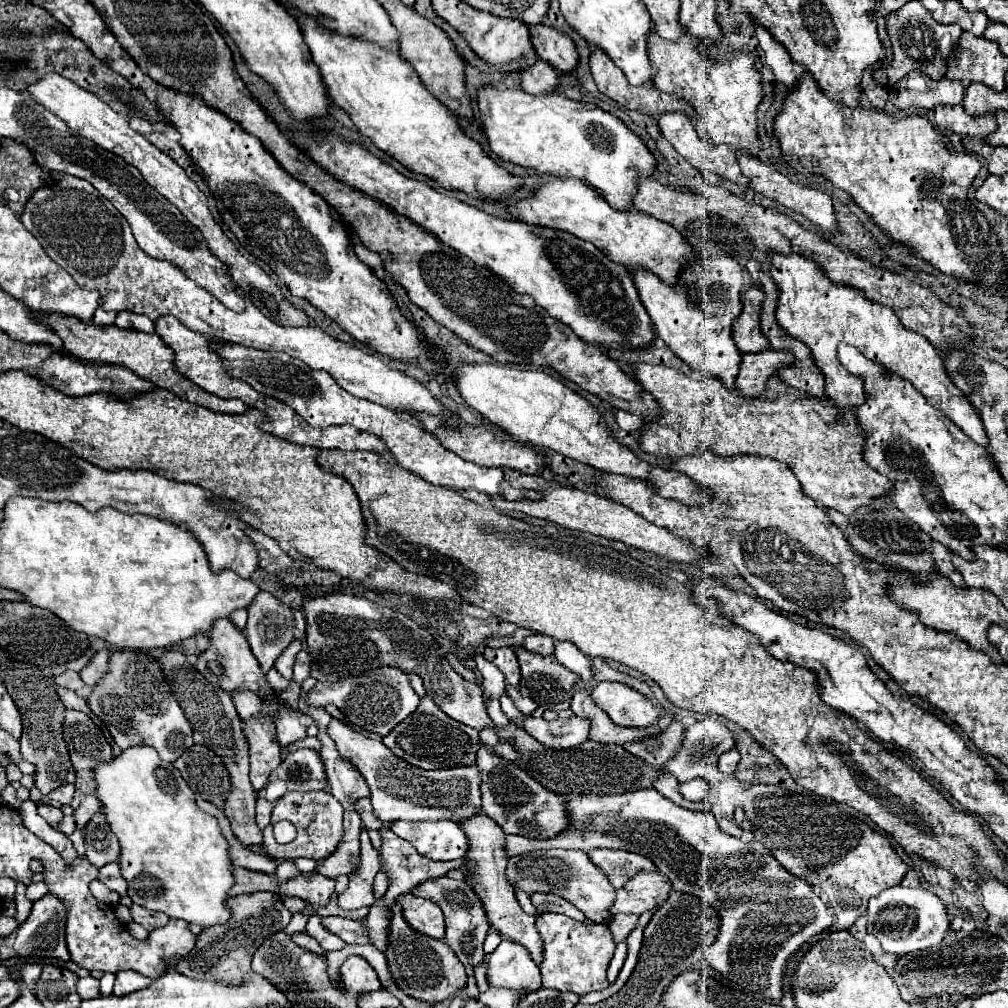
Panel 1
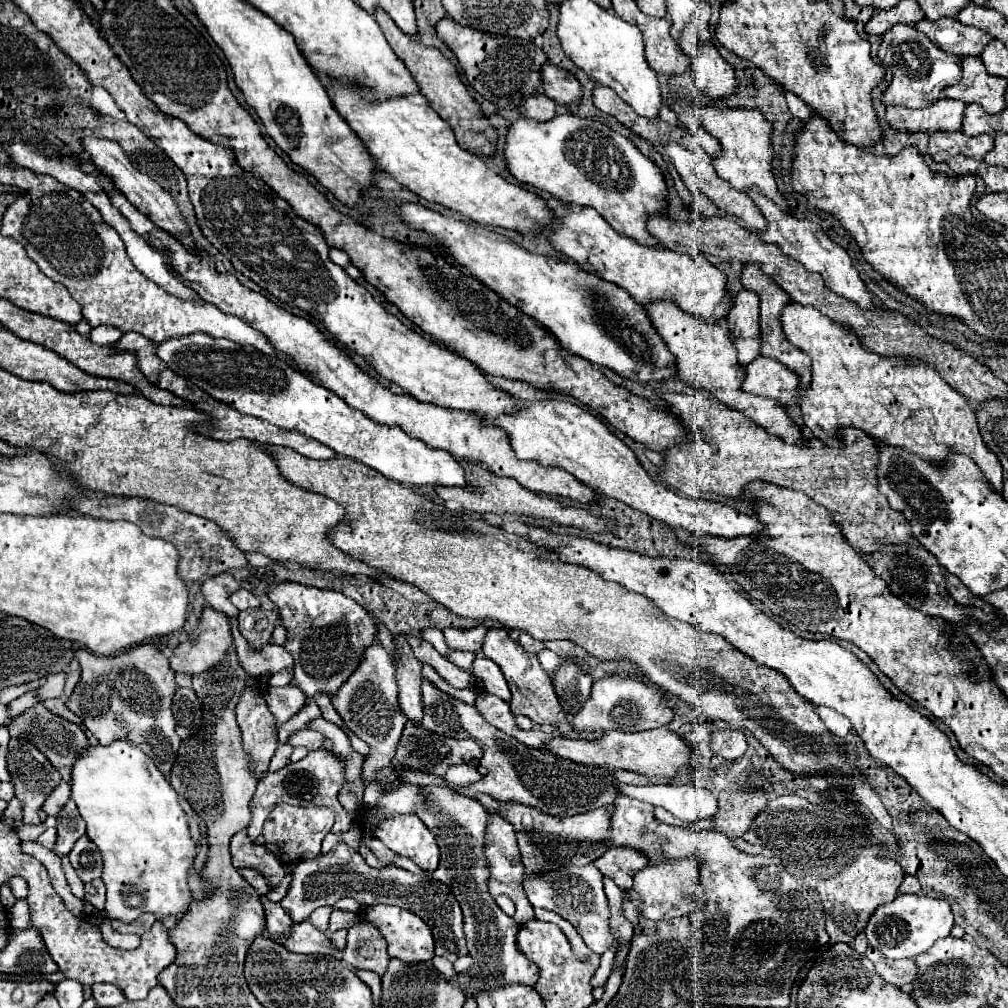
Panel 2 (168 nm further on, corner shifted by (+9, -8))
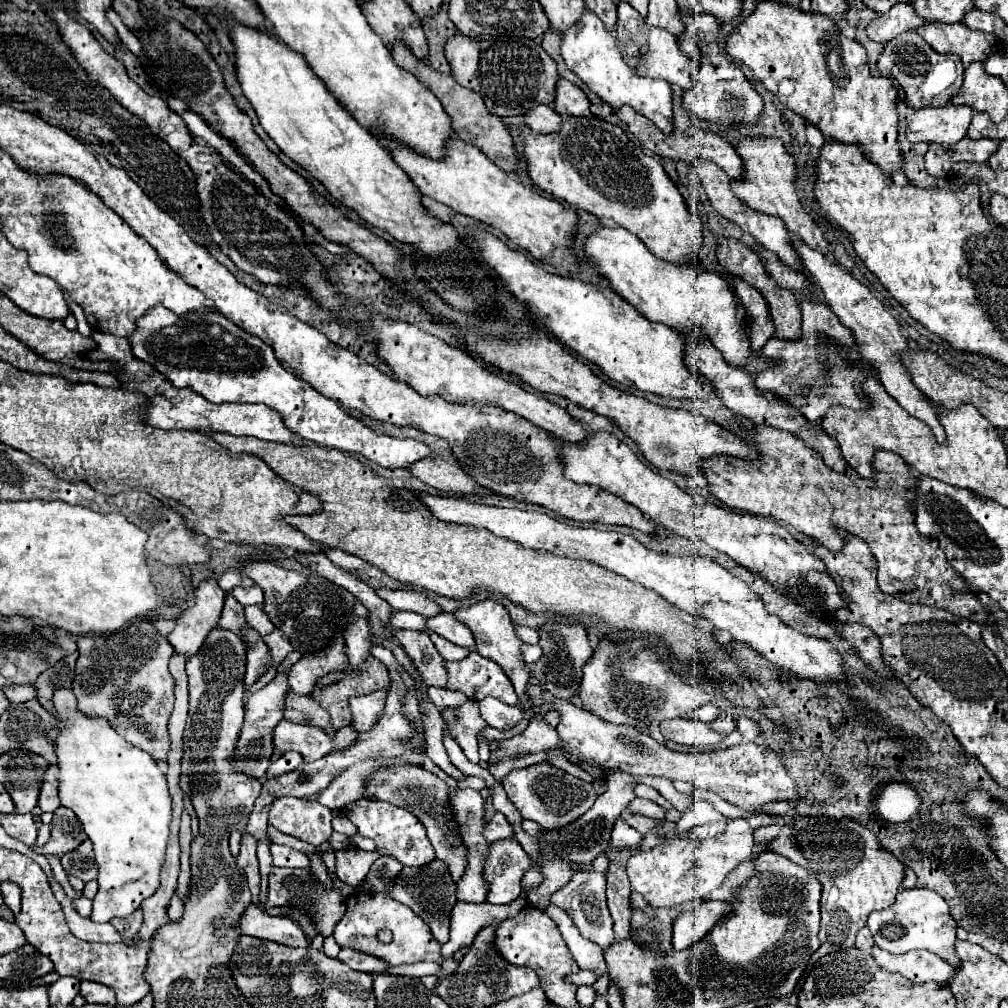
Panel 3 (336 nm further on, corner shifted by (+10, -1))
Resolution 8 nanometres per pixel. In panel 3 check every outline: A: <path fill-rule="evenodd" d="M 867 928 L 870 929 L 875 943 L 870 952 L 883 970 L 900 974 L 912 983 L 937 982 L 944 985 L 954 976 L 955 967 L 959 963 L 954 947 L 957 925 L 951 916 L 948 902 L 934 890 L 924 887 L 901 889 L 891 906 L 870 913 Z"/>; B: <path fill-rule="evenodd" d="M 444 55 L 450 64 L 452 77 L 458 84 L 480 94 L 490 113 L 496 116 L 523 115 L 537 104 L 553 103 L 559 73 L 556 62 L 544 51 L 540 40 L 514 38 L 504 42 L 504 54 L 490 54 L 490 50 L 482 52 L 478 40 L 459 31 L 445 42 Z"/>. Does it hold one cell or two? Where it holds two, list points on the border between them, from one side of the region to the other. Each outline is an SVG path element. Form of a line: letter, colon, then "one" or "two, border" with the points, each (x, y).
A: two, border (875, 945), (895, 954), (916, 948), (928, 949), (954, 967)
B: one

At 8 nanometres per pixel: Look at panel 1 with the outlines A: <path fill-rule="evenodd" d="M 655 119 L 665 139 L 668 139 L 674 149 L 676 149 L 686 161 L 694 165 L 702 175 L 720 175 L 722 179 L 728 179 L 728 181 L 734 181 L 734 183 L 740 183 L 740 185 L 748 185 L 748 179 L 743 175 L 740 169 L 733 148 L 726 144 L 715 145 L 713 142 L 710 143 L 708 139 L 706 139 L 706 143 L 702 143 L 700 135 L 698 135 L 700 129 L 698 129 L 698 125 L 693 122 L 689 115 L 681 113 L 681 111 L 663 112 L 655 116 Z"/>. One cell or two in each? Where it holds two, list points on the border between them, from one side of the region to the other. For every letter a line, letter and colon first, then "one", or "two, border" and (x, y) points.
A: one

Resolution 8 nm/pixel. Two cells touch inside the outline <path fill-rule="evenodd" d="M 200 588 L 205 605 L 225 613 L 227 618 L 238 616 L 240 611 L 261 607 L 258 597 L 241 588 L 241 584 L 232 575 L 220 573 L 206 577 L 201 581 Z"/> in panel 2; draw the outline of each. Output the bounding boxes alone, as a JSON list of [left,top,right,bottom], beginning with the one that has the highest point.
[[200,572,241,618],[230,588,261,611]]

